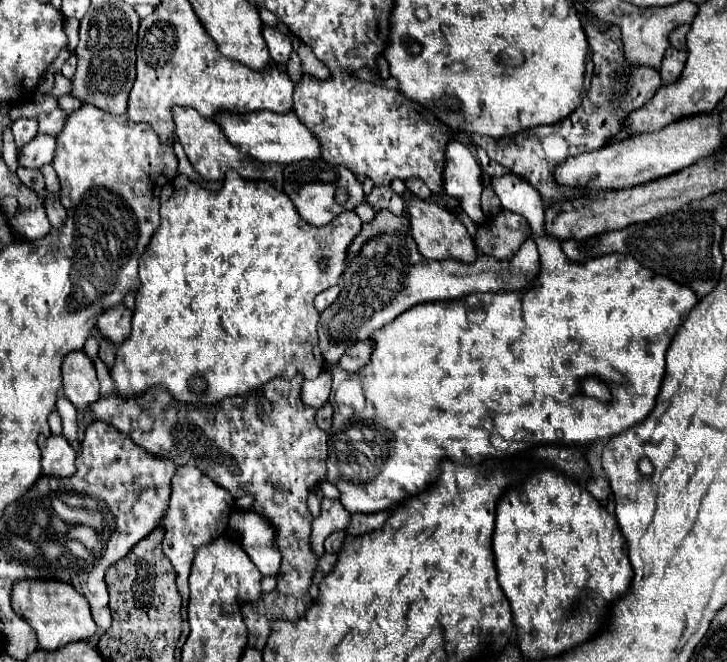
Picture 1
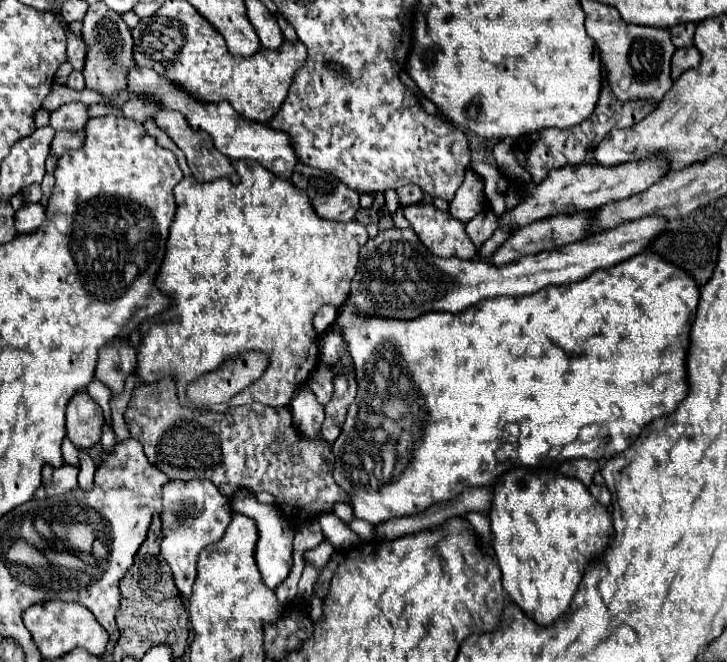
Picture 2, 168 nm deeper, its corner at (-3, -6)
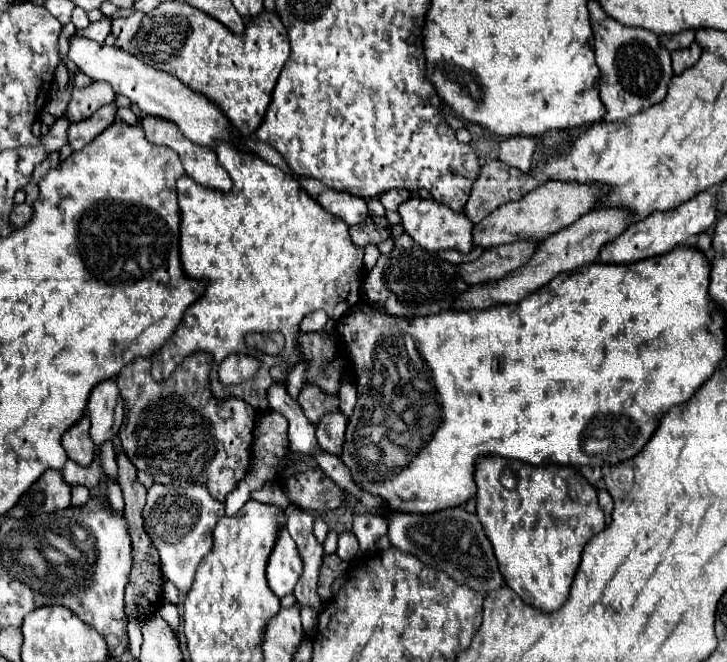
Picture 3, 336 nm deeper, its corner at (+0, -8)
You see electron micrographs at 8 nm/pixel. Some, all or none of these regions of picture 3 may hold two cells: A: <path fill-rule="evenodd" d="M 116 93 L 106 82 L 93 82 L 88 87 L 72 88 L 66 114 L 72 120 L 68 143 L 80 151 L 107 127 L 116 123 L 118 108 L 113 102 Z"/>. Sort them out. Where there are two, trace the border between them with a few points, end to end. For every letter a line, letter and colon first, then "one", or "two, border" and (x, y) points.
A: two, border (112, 102), (104, 104), (87, 118), (82, 118), (72, 123)

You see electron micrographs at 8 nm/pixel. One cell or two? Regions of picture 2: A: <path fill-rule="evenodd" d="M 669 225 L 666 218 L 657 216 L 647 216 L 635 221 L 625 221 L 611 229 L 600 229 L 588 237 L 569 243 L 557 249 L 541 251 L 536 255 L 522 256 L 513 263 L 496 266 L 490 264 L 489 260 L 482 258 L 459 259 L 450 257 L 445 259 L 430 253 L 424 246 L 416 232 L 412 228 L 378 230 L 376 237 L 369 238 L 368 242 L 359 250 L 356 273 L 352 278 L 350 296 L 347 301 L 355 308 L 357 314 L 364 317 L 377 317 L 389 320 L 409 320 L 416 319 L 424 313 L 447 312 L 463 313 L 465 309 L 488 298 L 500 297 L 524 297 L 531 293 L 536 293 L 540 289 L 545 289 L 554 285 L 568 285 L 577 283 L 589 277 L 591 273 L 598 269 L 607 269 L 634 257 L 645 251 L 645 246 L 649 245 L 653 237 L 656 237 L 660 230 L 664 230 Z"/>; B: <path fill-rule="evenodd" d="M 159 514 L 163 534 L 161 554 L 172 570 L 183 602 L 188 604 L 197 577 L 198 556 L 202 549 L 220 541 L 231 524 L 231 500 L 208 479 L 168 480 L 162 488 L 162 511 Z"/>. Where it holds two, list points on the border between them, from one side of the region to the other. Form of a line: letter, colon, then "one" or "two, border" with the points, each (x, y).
A: one
B: one

